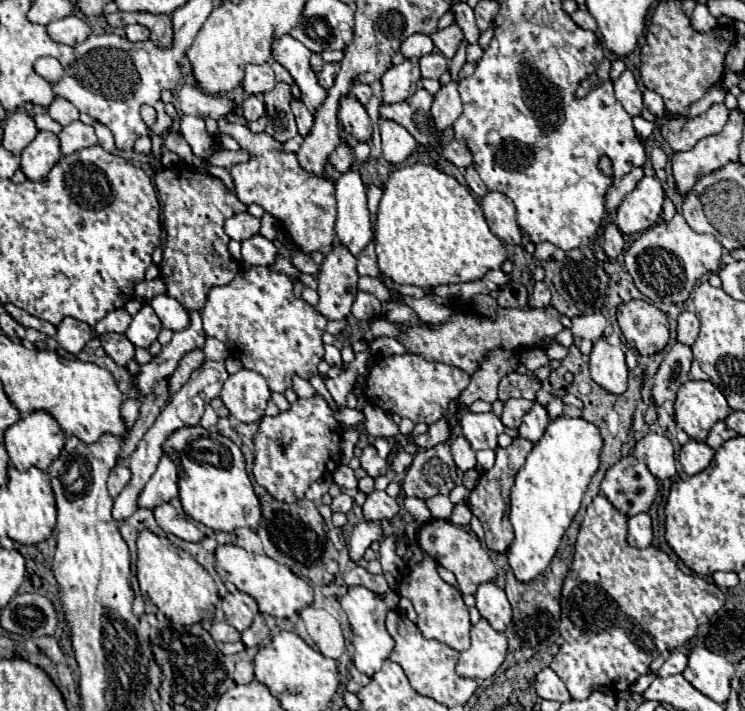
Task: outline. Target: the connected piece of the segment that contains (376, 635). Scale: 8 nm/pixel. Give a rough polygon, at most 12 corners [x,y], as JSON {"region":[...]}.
{"region":[[350,587],[342,609],[352,625],[354,667],[372,677],[394,639],[386,611],[396,593],[378,599]]}

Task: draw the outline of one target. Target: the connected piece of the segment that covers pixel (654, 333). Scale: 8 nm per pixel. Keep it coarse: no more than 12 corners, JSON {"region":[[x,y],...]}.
{"region":[[640,299],[618,307],[618,325],[640,355],[668,343],[668,319]]}

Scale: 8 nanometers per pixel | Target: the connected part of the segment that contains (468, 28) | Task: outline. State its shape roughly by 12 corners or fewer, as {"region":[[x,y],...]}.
{"region":[[454,3],[454,23],[468,43],[478,43],[474,11],[468,3]]}

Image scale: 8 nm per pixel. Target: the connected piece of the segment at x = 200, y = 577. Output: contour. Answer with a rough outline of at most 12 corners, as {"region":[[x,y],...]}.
{"region":[[138,535],[140,591],[174,623],[212,621],[214,579],[190,553]]}

